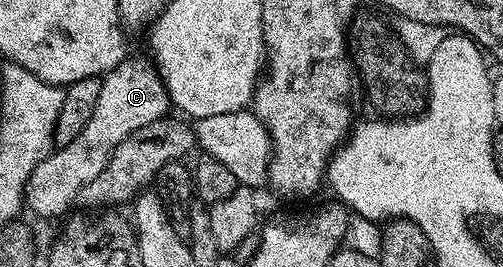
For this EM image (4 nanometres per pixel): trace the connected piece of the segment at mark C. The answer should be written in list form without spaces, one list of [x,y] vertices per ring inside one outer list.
[[[123,61],[119,67],[101,76],[100,98],[88,125],[84,125],[84,129],[80,129],[78,136],[68,141],[68,145],[51,150],[49,157],[32,169],[32,177],[28,177],[24,192],[25,206],[32,214],[42,219],[65,216],[73,201],[75,203],[79,198],[82,187],[108,165],[116,145],[136,133],[136,129],[163,118],[169,112],[166,110],[171,110],[170,97],[157,70],[151,64],[149,67],[146,63],[130,62]]]

